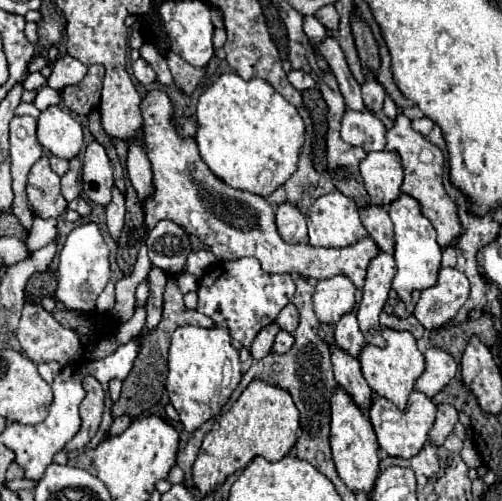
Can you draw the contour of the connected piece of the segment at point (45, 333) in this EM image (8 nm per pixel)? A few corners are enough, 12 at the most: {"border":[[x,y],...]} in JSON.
{"border":[[26,300],[22,352],[36,364],[80,360],[76,330]]}

